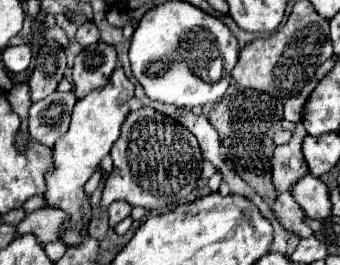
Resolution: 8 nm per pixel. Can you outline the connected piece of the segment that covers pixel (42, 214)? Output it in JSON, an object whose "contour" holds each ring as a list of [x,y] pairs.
{"contour":[[[41,208],[31,214],[25,214],[25,218],[17,224],[17,236],[33,234],[41,244],[55,242],[59,238],[59,228],[65,220],[67,220],[67,214],[63,210]]]}

